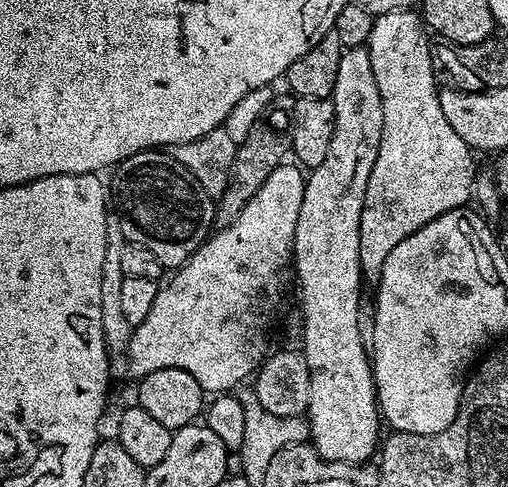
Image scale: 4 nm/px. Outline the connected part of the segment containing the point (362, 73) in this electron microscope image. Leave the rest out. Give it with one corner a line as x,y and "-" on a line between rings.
347,47
343,50
340,57
340,69
336,69
336,85
334,86
332,98
334,101
332,145
328,149
328,157
324,157
324,161
320,161
320,165
316,165
306,175
304,201
300,201
300,217
296,221
296,233
294,234
292,271
296,276
296,291
298,287
299,293
302,294
302,344
300,344
300,350
306,356
308,369
310,370
308,405
304,412
305,418
310,425
309,442
322,459
362,465
367,461
373,460
379,450
380,434
378,435
378,423
380,424
380,412
378,410
378,395
374,392
372,359
368,354
367,344
360,337
360,325
358,324
358,308
363,302
362,287
364,288
362,270
360,269
360,213
364,209
364,189
368,189
368,176
372,174
372,165
376,165
376,153
380,149
380,133
384,129
384,109
380,101
380,89
376,89
376,77
372,73
372,61
370,60
369,50
366,47

